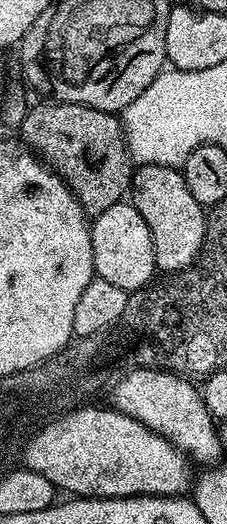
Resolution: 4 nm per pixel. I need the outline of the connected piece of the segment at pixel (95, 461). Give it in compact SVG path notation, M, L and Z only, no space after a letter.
M77 407L49 420L23 446L22 461L27 468L50 479L57 490L76 497L179 497L189 492L194 481L193 466L162 435L152 433L138 419L116 409L88 409Z

